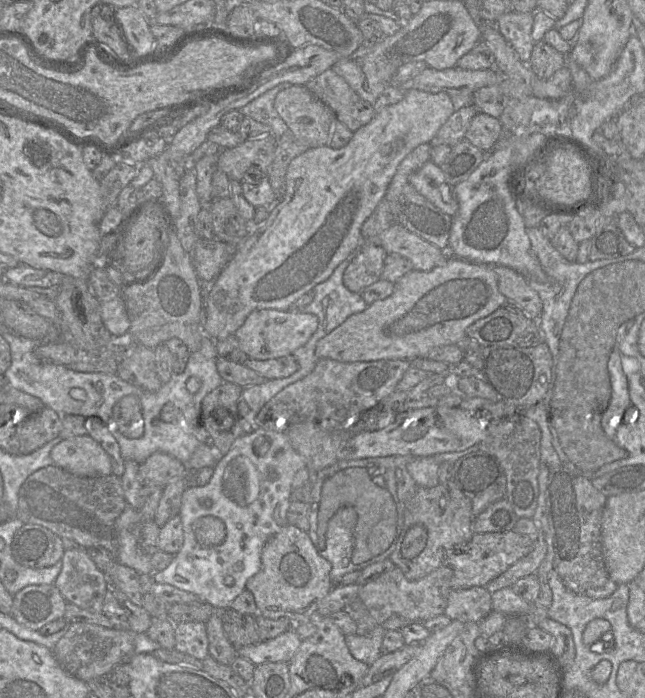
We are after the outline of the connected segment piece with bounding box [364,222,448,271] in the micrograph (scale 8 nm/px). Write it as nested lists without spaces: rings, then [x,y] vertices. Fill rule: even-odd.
[[[397,222],[380,234],[365,239],[364,242],[381,246],[388,254],[396,253],[407,258],[413,269],[419,271],[430,271],[444,265],[448,260],[446,251],[420,238]]]

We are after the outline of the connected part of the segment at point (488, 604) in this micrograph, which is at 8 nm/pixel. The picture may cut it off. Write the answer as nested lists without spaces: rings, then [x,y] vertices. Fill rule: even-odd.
[[[485,587],[452,590],[444,615],[464,623],[480,623],[492,611],[492,594]]]

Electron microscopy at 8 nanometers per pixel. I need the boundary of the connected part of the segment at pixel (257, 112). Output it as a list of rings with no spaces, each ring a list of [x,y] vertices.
[[[291,83],[279,84],[245,105],[240,111],[244,117],[252,118],[269,126],[272,130],[272,135],[280,138],[289,132],[289,128],[275,110],[274,100],[278,93],[291,86]]]

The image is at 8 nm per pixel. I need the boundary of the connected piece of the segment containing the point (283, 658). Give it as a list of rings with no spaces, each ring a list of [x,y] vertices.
[[[291,628],[274,639],[260,641],[239,649],[237,656],[249,660],[254,665],[289,663],[298,651],[301,643],[302,639],[294,628]]]

